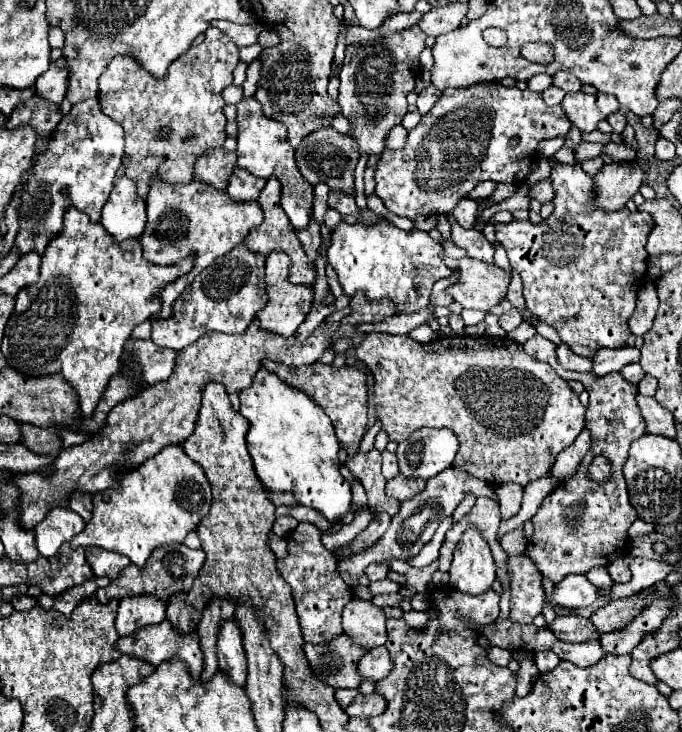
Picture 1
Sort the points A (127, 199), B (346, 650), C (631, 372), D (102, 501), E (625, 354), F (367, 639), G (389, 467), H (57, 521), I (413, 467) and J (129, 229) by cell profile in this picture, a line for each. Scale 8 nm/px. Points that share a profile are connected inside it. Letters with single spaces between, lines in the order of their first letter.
A J
B
C
D
E
F
G
H
I

